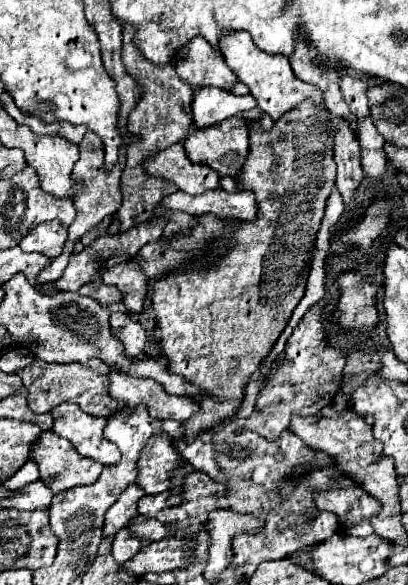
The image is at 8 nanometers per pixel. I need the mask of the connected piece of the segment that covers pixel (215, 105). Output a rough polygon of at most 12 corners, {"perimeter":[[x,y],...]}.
{"perimeter":[[193,90],[195,128],[215,126],[255,106],[251,94]]}

